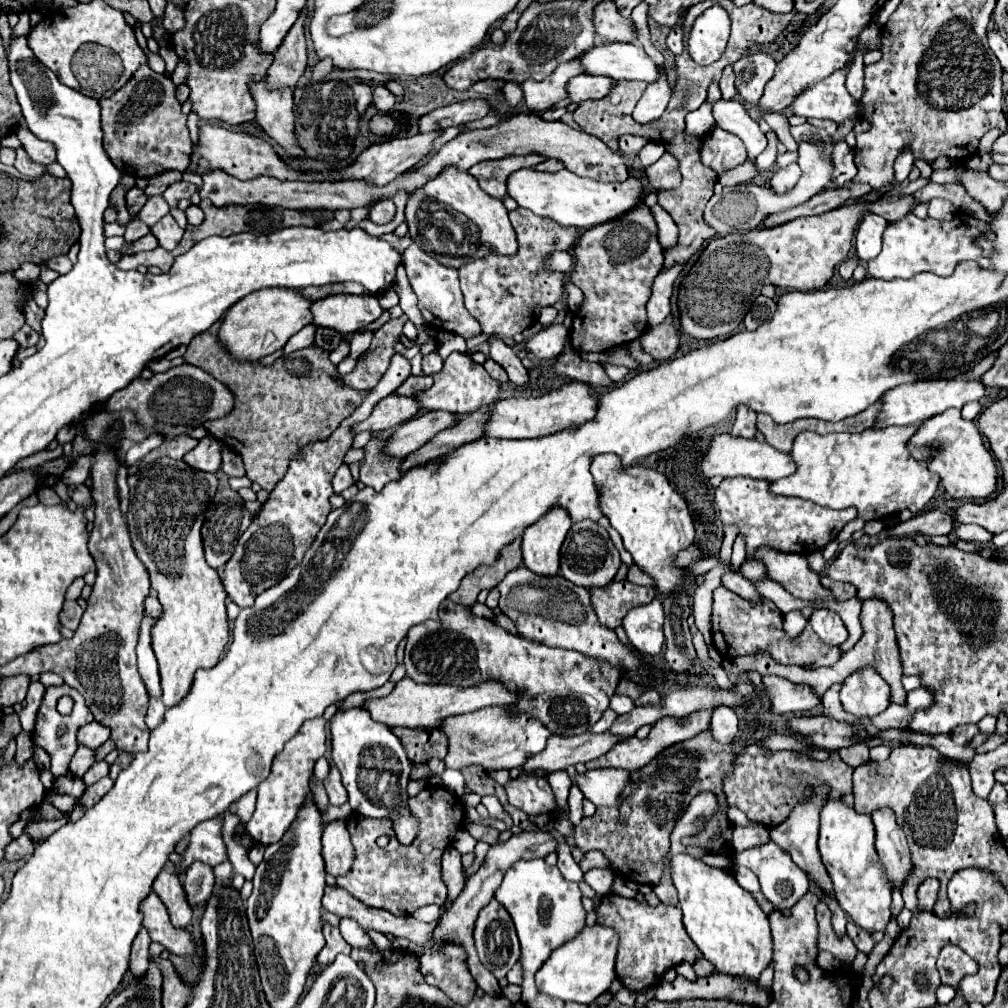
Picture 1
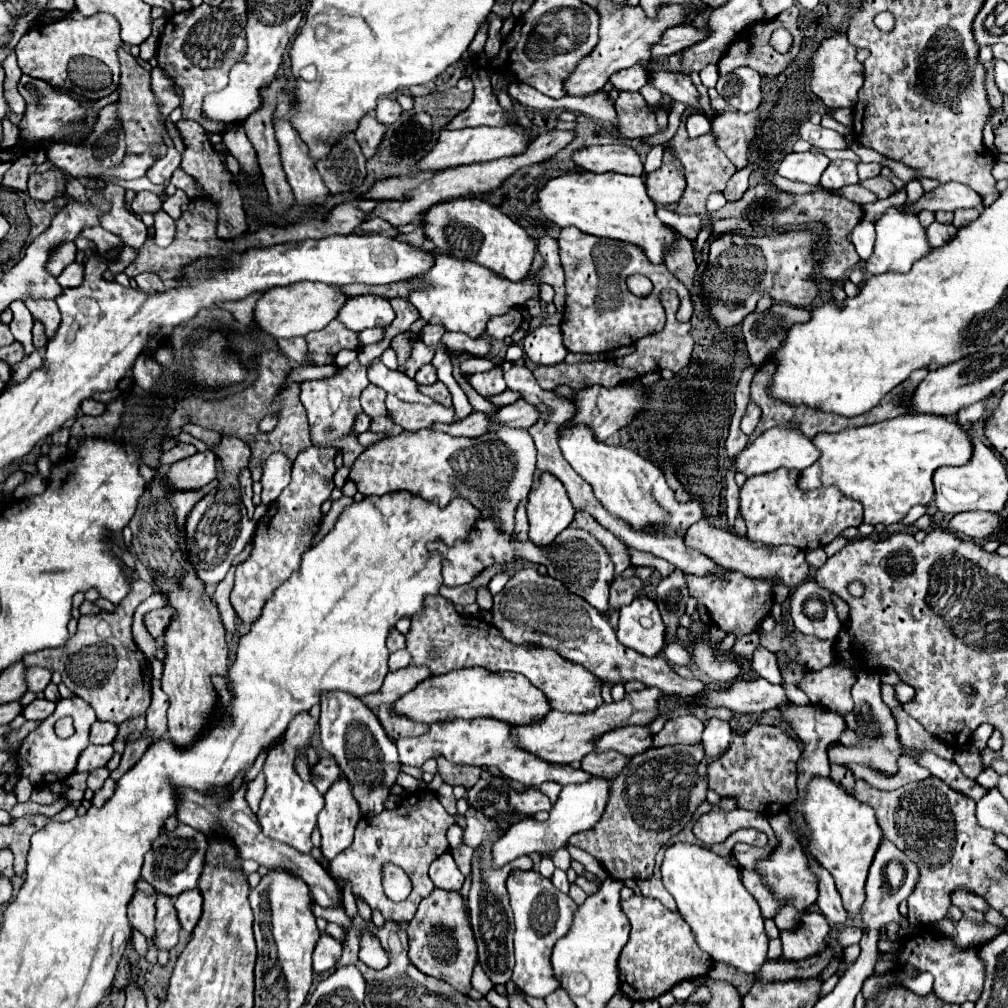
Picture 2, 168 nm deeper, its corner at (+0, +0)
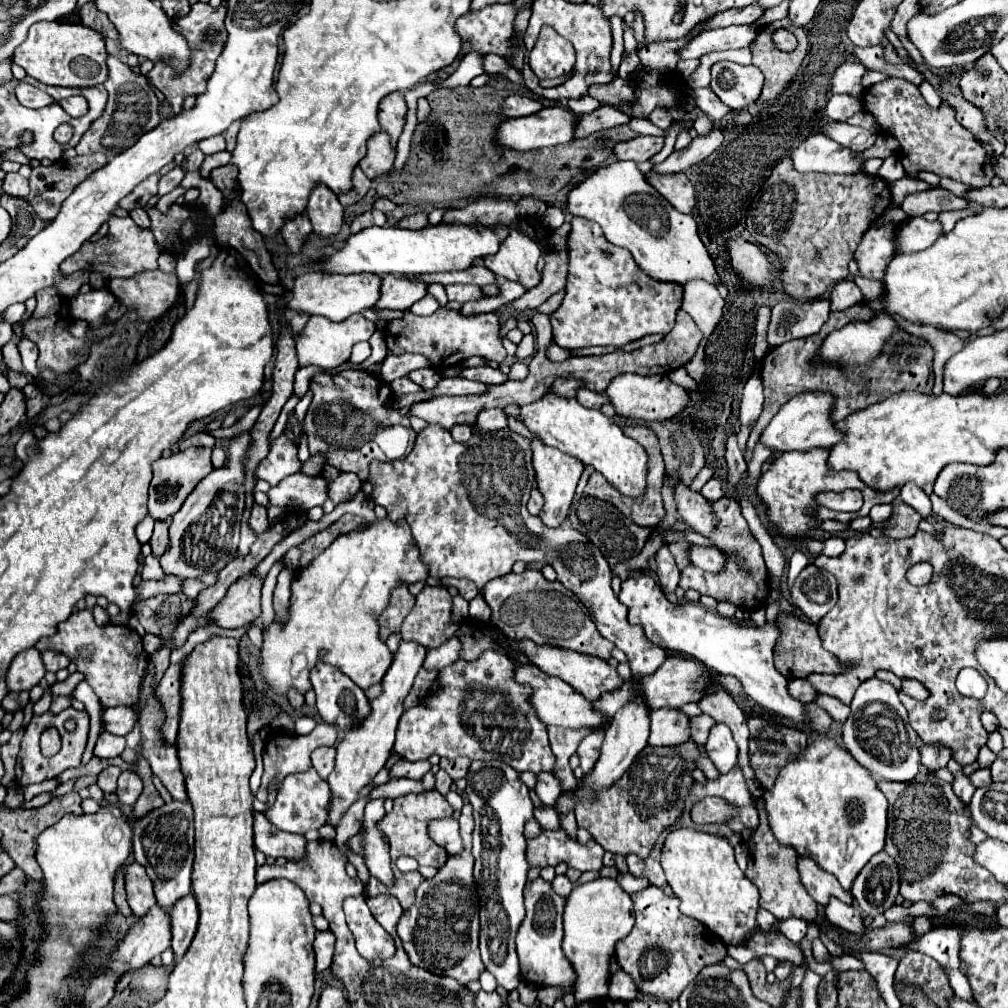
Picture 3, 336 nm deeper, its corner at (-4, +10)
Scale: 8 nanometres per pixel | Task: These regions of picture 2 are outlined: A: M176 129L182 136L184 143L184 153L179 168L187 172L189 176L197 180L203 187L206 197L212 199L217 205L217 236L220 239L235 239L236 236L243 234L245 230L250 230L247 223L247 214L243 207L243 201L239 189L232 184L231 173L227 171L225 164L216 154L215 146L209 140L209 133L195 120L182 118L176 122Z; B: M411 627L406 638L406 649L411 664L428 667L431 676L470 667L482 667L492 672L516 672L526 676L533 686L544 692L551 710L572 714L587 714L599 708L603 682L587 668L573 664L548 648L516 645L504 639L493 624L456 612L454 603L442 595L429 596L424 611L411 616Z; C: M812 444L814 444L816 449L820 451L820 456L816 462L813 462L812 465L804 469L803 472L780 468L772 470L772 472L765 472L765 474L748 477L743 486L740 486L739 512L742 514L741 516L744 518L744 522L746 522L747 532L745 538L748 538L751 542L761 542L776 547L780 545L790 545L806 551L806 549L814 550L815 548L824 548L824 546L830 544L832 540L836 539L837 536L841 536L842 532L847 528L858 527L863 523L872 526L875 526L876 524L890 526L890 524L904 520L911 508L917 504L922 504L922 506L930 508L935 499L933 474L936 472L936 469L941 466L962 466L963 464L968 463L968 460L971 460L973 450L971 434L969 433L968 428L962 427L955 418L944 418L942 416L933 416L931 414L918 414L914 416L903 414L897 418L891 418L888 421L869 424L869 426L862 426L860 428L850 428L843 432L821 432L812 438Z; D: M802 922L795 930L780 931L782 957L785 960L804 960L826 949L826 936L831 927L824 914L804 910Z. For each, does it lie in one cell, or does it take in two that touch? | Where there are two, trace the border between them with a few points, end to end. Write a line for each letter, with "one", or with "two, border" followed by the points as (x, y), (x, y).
A: one
B: one
C: two, border (800, 472), (796, 480), (799, 489), (810, 491), (834, 486), (860, 504), (863, 522)
D: one

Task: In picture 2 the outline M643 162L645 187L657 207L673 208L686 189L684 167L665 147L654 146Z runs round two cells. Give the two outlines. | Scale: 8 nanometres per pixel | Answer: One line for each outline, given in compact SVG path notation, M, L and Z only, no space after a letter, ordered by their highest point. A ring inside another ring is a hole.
M658 145L650 149L650 152L648 152L648 155L645 158L646 160L643 162L645 173L652 172L660 167L662 164L663 152L665 150L665 147Z
M665 150L660 167L646 173L645 187L657 207L675 207L686 189L684 167L670 151Z

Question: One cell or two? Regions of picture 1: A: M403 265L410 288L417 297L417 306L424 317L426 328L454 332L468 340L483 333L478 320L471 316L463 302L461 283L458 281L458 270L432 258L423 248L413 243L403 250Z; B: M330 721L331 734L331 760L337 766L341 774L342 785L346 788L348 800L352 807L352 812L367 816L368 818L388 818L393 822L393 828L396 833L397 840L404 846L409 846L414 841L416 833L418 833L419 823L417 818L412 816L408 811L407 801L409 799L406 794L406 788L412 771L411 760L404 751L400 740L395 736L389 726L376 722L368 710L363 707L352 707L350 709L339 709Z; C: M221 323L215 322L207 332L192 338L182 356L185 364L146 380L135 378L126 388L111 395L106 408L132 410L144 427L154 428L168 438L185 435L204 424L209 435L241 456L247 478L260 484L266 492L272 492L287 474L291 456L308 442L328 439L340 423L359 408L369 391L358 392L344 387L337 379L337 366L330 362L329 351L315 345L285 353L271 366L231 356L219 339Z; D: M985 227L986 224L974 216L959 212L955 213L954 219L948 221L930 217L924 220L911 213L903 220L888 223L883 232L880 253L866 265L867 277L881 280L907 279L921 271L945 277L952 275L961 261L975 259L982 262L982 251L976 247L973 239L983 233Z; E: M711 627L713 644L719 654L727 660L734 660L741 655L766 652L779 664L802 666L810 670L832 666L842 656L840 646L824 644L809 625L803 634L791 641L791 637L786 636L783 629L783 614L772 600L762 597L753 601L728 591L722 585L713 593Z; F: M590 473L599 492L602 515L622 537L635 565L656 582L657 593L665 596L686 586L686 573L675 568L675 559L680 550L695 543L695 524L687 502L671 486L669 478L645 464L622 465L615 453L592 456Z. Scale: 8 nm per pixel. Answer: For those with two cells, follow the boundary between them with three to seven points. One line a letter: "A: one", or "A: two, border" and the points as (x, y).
A: one
B: one
C: two, border (185, 364), (197, 366), (215, 377), (233, 398), (230, 411), (203, 423)
D: one
E: one
F: one

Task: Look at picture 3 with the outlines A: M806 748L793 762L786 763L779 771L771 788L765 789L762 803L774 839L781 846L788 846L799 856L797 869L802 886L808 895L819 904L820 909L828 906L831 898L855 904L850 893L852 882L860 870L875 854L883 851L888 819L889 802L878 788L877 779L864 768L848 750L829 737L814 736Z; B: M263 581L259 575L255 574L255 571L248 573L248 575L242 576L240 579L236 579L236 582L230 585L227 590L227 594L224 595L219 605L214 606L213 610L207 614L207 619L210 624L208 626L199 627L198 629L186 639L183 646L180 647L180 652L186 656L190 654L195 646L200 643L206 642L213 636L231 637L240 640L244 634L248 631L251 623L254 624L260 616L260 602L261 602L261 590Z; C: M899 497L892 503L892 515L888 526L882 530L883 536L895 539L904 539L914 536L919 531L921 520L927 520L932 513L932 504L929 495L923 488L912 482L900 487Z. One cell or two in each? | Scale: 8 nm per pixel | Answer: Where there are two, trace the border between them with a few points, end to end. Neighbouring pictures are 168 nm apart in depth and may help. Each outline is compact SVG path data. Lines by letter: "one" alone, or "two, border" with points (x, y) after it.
A: two, border (799, 857), (809, 857), (821, 869), (828, 871), (840, 886), (848, 891)
B: two, border (210, 624), (215, 623), (225, 629), (239, 627), (246, 623), (250, 624)
C: two, border (899, 496), (911, 506), (922, 519)

